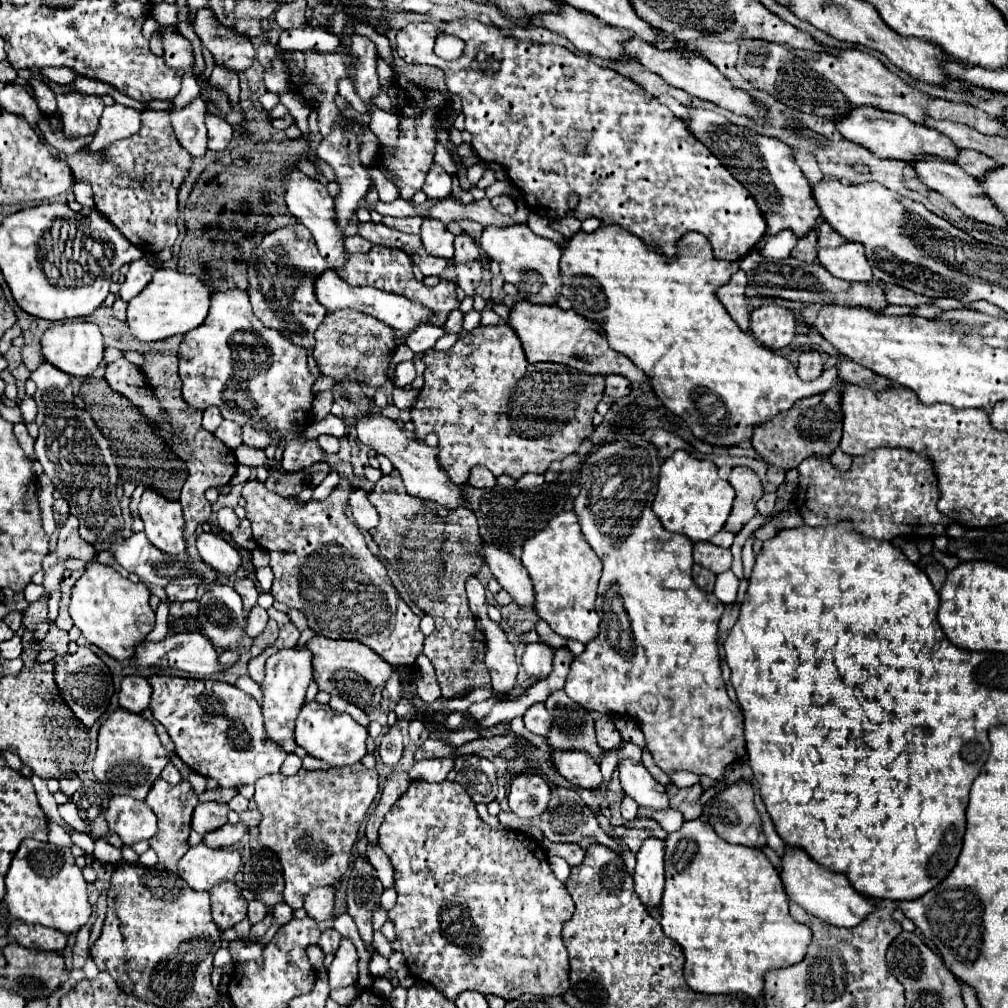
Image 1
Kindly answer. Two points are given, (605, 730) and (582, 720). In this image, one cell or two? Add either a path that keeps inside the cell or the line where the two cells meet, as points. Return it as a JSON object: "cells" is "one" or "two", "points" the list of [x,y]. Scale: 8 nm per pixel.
{"cells":"two","points":[[597,717],[595,719],[595,735],[597,736],[597,745],[600,745],[601,749],[604,749],[605,751],[612,751]]}

